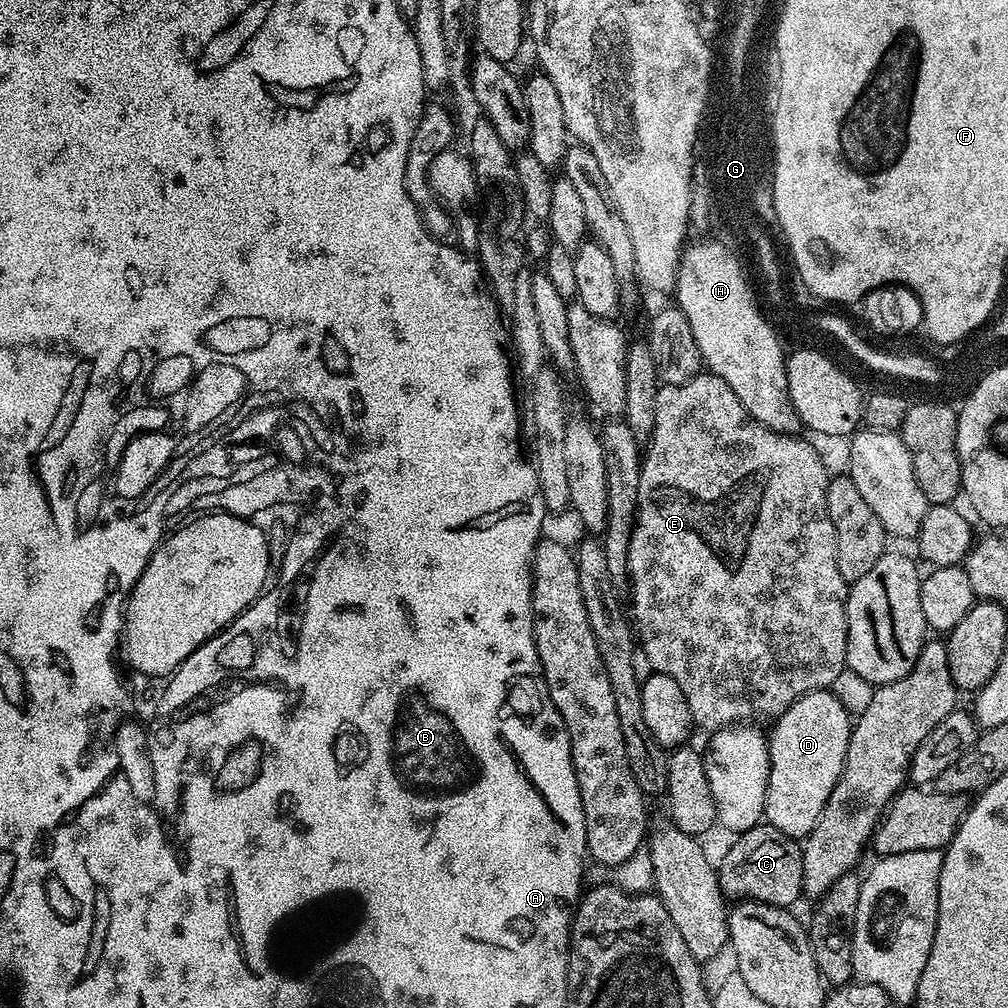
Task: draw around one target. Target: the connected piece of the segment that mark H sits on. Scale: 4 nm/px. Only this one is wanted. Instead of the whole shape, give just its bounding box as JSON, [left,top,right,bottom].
[675,240,802,433]

